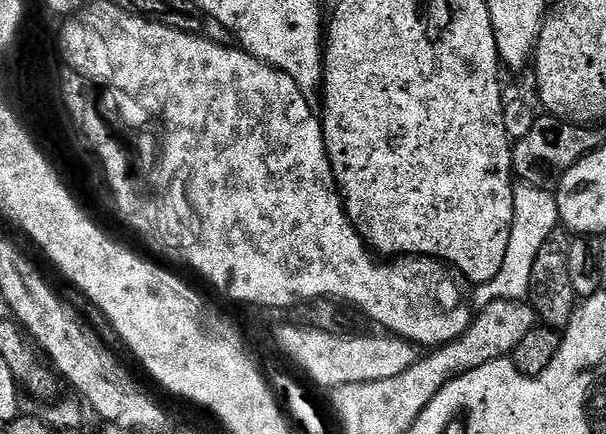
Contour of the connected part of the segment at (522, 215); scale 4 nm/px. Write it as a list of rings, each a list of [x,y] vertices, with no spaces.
[[[514,186],[514,219],[511,224],[511,238],[508,240],[508,250],[505,253],[503,267],[492,280],[473,287],[475,307],[481,308],[492,304],[496,300],[508,300],[519,296],[529,295],[532,280],[532,266],[536,261],[536,254],[553,230],[559,229],[557,197],[549,189],[541,186]]]

